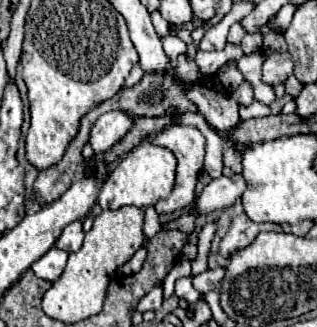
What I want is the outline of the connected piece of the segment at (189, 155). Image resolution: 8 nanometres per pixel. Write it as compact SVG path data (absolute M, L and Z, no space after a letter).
M172 124L170 128L156 134L152 142L172 150L178 160L174 188L168 200L156 202L154 208L158 214L180 210L194 200L194 186L196 186L198 174L204 164L204 142L206 140L200 134L200 130L194 126Z

